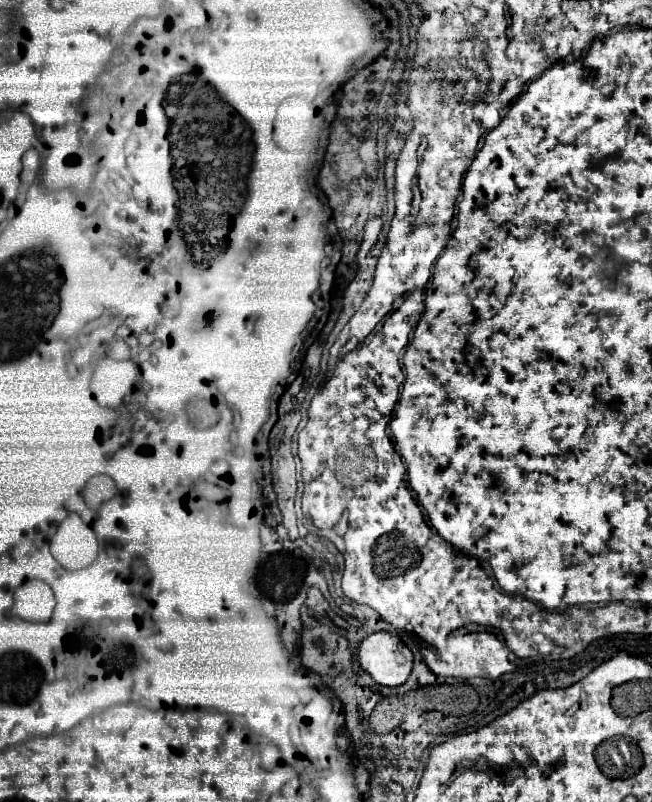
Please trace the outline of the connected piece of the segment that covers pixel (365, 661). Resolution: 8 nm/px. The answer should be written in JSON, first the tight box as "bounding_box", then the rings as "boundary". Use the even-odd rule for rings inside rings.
{"bounding_box":[358,631,412,687],"boundary":[[[378,631],[358,645],[360,667],[380,685],[398,687],[412,671],[412,653],[398,635]]]}

